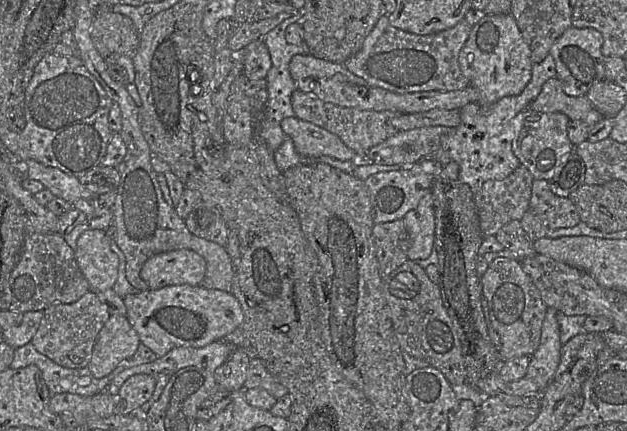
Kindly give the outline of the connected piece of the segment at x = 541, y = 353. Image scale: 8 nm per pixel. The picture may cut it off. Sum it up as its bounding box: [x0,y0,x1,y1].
[525,307,563,393]

